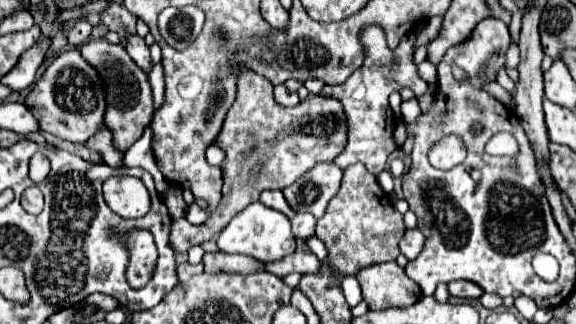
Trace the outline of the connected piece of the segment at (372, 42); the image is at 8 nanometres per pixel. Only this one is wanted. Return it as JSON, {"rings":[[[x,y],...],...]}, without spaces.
{"rings":[[[368,27],[362,33],[362,45],[366,49],[366,59],[362,67],[358,67],[342,85],[326,85],[322,89],[322,97],[338,99],[344,107],[346,117],[346,129],[348,129],[348,141],[342,153],[334,159],[334,163],[344,169],[352,163],[364,163],[372,175],[378,175],[386,169],[386,161],[390,153],[396,149],[392,141],[394,131],[394,113],[388,105],[388,95],[392,91],[400,91],[402,87],[410,87],[418,97],[422,97],[428,89],[426,81],[422,81],[416,75],[416,65],[412,63],[412,45],[414,45],[414,33],[406,35],[402,43],[396,47],[396,51],[390,51],[386,47],[386,39],[380,27]]]}

